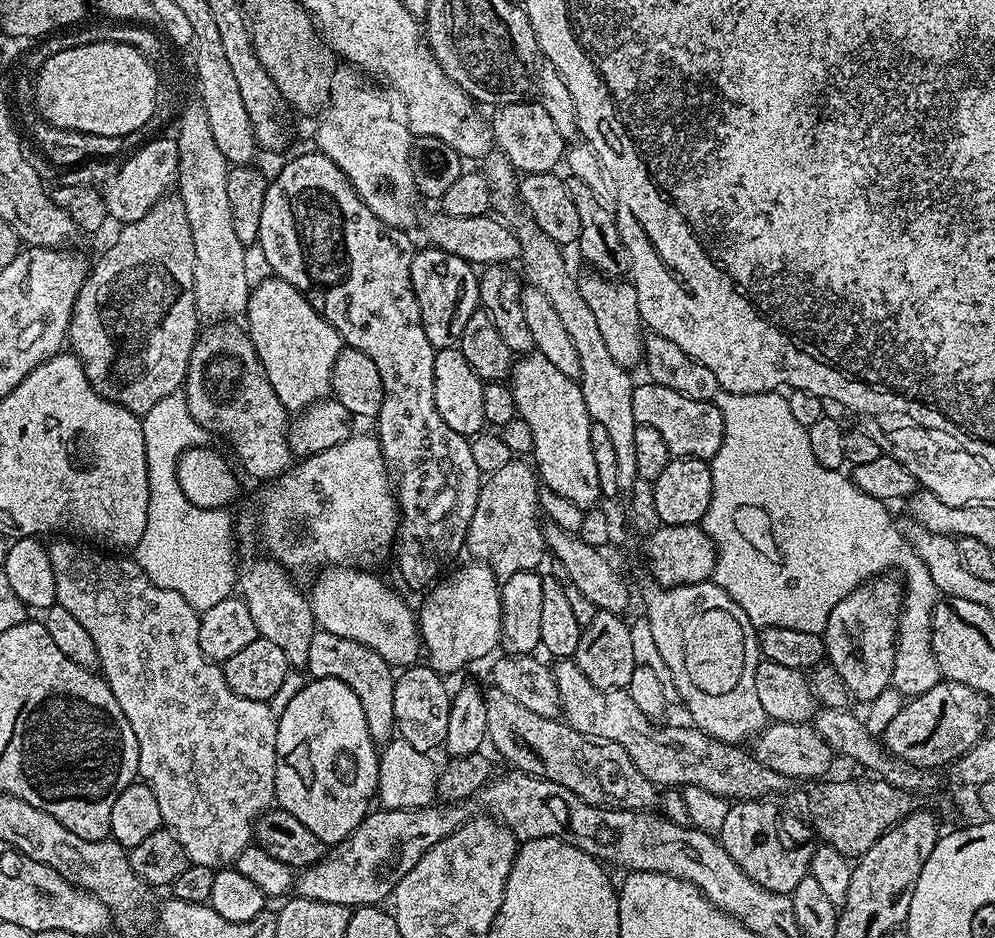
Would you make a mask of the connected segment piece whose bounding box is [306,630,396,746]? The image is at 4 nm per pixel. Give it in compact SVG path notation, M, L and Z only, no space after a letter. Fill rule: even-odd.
M317 630L311 639L306 672L309 677L317 680L338 678L338 682L346 682L346 686L350 686L350 690L358 694L358 702L362 702L362 711L366 714L370 738L374 743L377 746L384 746L393 739L396 732L394 718L396 676L393 665L386 663L377 652L362 646L362 642L354 642L345 636Z

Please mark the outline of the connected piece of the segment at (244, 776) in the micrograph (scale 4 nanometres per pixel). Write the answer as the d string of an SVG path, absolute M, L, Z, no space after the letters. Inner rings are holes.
M72 538L53 540L56 541L53 544L49 543L47 549L52 569L56 575L56 603L66 606L66 610L70 610L70 614L74 614L74 618L78 618L78 622L82 622L82 626L86 626L86 630L90 634L90 642L94 642L99 671L102 673L104 681L110 686L114 698L118 698L118 706L122 706L122 714L126 714L126 722L130 722L130 730L134 730L134 738L138 738L138 762L140 763L138 776L143 783L150 786L150 790L154 790L154 798L158 798L158 810L163 827L174 834L174 838L182 846L184 853L188 855L189 864L210 866L213 870L231 865L238 854L253 843L256 821L260 819L263 812L273 807L276 799L274 770L276 769L276 722L278 716L271 712L268 702L242 698L238 694L234 694L234 690L228 688L223 667L217 661L207 660L198 646L200 613L193 610L190 602L186 602L180 594L174 594L174 590L162 590L162 586L150 582L147 574L136 564L135 559L119 560L116 557L119 555L105 554L100 550L84 552L85 545Z

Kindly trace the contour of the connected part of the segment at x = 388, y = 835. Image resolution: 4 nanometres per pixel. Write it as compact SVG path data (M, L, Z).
M440 802L435 806L414 809L388 809L369 811L368 816L342 842L331 845L317 864L311 864L295 877L294 892L307 900L334 902L349 906L380 906L391 897L396 883L432 849L450 834L454 834L470 818L470 812L460 802Z

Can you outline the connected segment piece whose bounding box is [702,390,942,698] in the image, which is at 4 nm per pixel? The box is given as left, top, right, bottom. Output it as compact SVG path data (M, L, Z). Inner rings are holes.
M722 390L716 396L714 403L722 414L724 437L722 438L722 446L718 446L718 454L714 454L714 458L710 461L712 466L712 501L702 521L704 532L716 548L716 565L711 574L714 583L722 590L726 590L726 594L730 594L730 598L734 598L734 602L738 602L738 606L742 606L742 610L746 610L746 618L750 618L750 622L757 629L786 626L790 630L823 633L826 622L830 618L830 610L834 610L834 606L838 606L838 602L842 602L842 598L846 598L846 594L850 594L859 584L887 573L884 572L887 568L901 568L905 572L902 580L906 585L906 595L902 600L902 611L896 633L896 669L892 671L891 687L897 688L902 694L901 697L911 698L920 696L934 685L941 683L940 667L934 658L934 650L932 649L932 605L936 603L938 593L926 566L916 557L915 552L898 533L898 530L896 532L892 526L888 514L889 505L878 498L870 498L868 494L862 494L862 490L858 490L855 482L843 471L827 468L818 463L818 458L814 458L814 449L810 446L810 434L807 428L802 426L802 422L797 422L794 419L787 395L781 394L779 391L763 392L762 394L734 394Z

